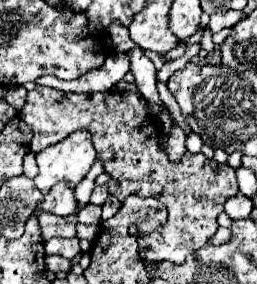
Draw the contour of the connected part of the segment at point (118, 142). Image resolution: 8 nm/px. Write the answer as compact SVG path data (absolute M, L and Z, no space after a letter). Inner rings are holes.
M36 87L28 93L20 117L32 129L32 153L40 153L44 147L50 147L70 133L88 127L98 157L104 163L104 171L112 175L108 181L110 193L118 195L120 201L124 201L124 197L130 193L156 197L168 207L168 223L160 231L142 235L138 239L140 255L150 263L182 263L188 255L208 245L218 229L216 217L224 211L226 199L238 193L236 171L230 165L216 163L202 153L186 153L182 161L172 163L166 151L158 149L160 133L154 131L154 117L146 111L146 101L142 95L128 95L120 91L64 93L52 87Z

